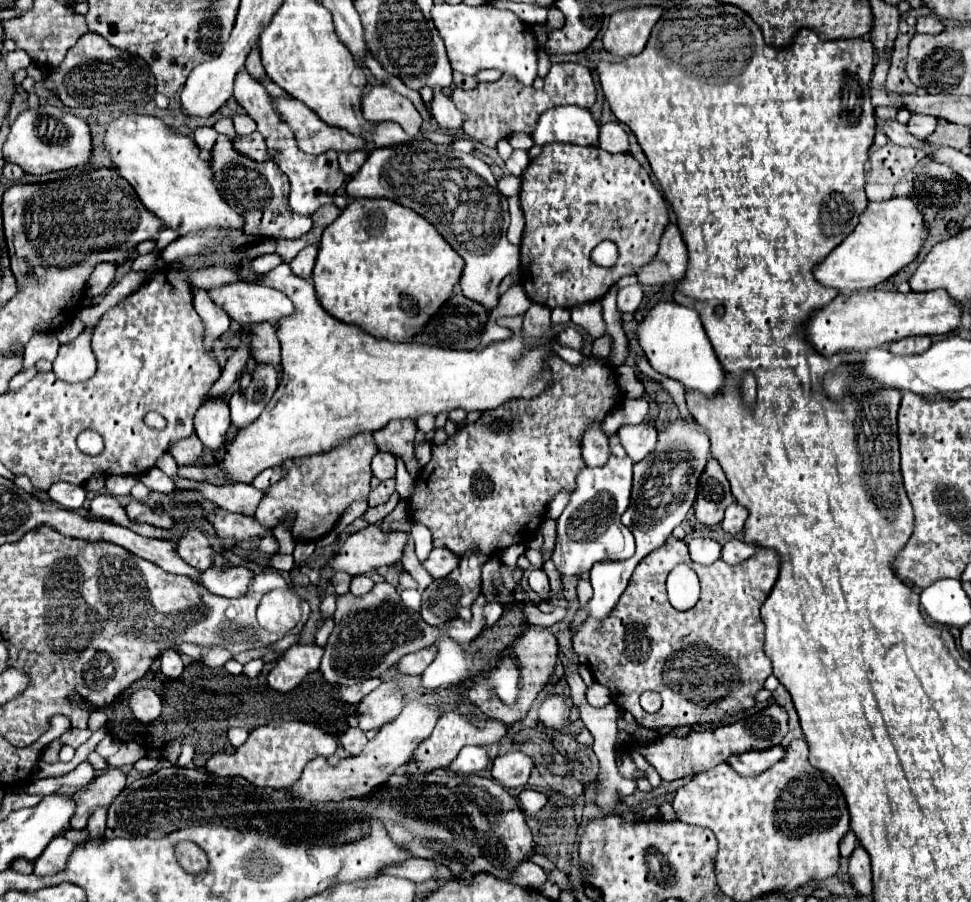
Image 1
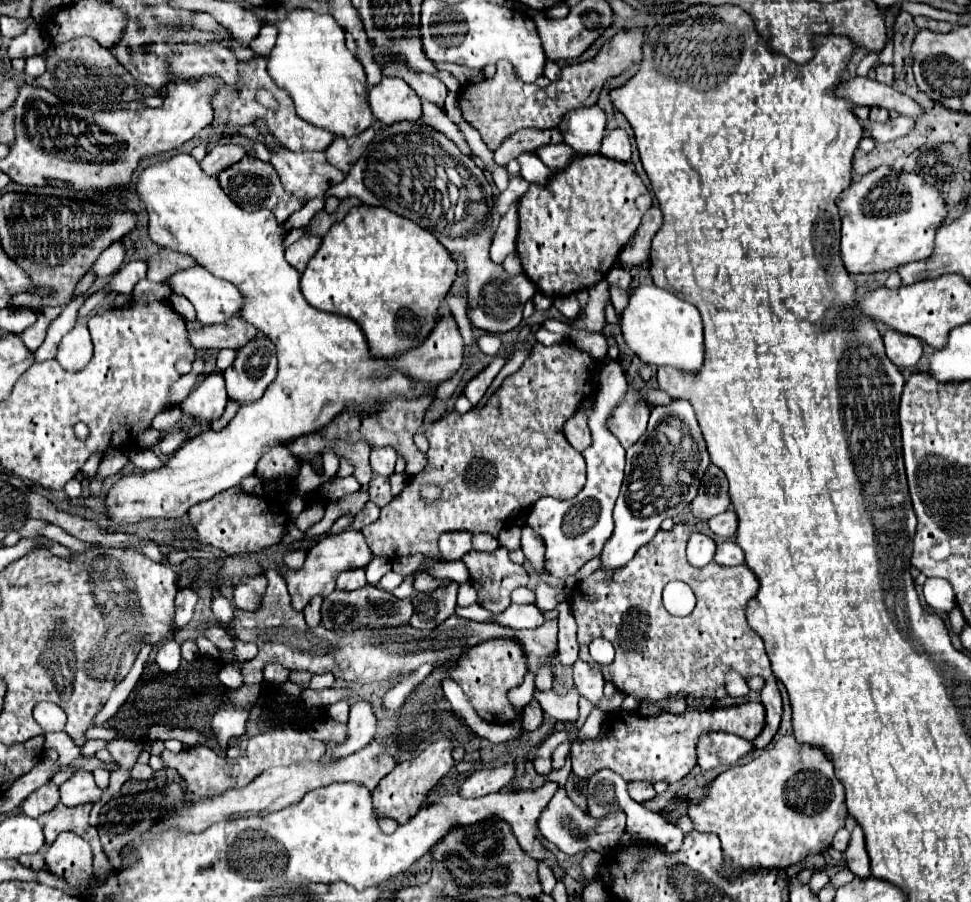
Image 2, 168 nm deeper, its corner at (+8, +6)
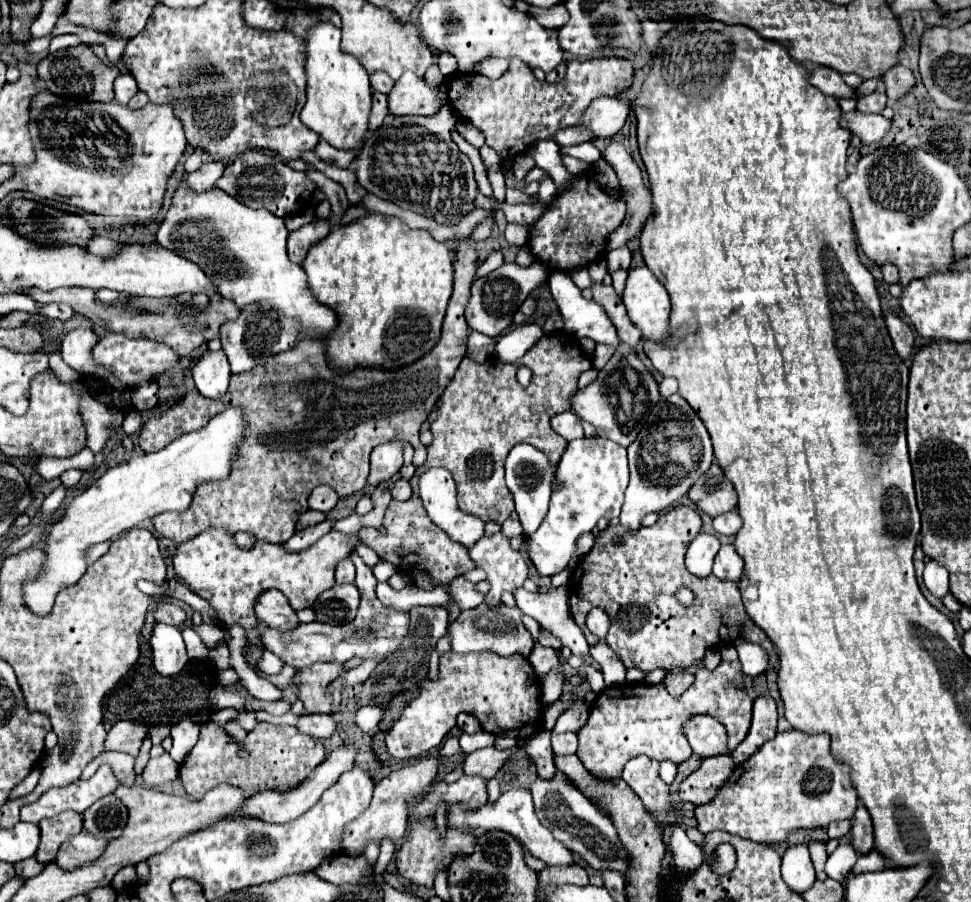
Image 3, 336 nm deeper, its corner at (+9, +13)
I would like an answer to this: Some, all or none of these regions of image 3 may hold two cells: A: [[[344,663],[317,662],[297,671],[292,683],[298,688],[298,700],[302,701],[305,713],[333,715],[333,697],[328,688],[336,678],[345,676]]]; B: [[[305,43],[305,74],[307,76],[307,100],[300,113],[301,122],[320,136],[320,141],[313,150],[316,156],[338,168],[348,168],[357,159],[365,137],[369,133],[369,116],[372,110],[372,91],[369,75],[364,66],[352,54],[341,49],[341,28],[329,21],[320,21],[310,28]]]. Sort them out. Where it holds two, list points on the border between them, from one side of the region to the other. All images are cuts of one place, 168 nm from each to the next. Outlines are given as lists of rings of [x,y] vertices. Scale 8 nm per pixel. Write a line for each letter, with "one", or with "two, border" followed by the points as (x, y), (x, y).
A: one
B: two, border (321, 139), (325, 139), (334, 147), (353, 149), (357, 152)

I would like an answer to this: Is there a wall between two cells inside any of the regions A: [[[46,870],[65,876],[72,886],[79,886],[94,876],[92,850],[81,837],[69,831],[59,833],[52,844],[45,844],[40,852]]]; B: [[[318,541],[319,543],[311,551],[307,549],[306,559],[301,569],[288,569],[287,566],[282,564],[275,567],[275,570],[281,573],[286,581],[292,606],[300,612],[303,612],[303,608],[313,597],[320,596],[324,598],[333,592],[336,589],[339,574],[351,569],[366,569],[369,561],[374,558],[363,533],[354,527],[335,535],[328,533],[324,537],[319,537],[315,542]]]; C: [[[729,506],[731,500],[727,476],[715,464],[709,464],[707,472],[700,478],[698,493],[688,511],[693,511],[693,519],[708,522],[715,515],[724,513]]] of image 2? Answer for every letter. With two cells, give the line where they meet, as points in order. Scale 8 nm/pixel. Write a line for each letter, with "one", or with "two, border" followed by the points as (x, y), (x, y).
A: one
B: one
C: one

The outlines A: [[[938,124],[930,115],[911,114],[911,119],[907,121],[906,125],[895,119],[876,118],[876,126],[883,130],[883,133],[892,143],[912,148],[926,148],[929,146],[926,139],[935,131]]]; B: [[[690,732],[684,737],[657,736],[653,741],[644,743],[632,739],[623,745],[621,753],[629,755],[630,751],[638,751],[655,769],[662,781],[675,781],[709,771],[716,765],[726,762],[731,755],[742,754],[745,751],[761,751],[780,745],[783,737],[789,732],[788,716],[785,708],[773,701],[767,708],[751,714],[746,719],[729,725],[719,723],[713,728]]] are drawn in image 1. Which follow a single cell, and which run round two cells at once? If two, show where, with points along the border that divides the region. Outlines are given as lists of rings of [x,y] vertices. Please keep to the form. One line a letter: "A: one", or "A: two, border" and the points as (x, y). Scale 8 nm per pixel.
A: two, border (906, 125), (906, 129), (914, 137), (925, 140)
B: one

